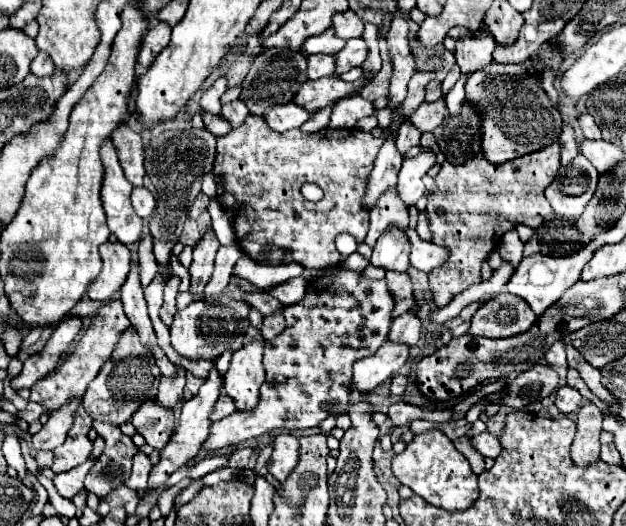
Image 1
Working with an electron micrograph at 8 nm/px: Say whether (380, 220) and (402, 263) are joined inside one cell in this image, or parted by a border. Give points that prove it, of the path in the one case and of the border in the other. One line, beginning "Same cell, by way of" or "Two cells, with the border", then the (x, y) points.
Two cells, with the border (373, 247), (375, 246), (375, 243), (378, 241), (378, 238), (389, 227), (396, 226), (396, 228), (405, 229)

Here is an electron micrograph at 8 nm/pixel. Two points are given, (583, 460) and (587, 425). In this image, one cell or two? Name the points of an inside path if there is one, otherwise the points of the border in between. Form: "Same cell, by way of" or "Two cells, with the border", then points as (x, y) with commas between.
Same cell, by way of (588, 443)

